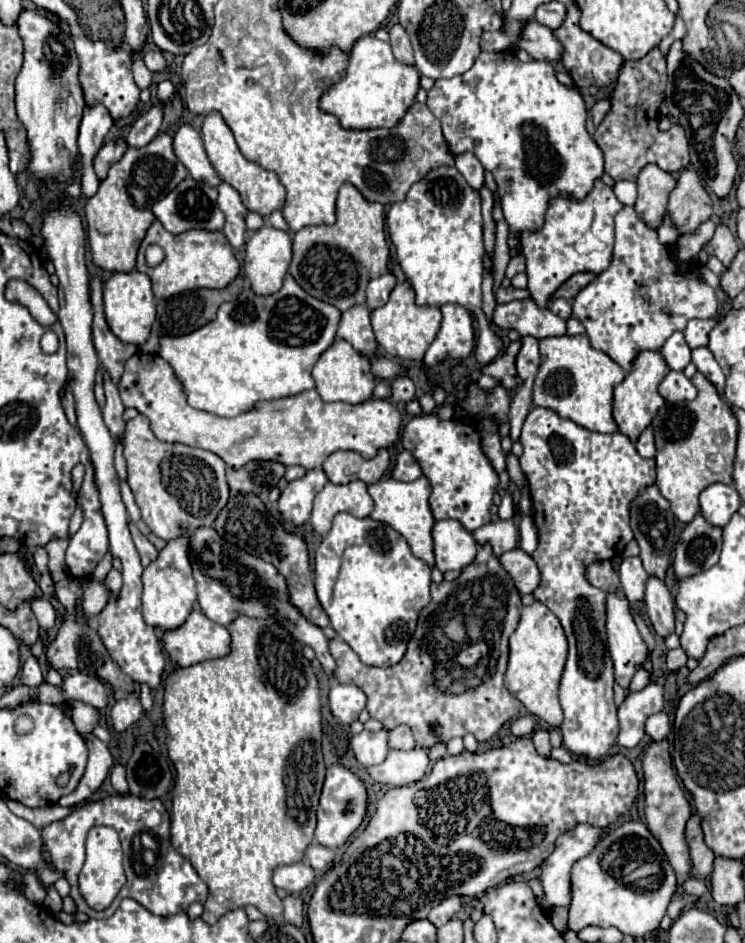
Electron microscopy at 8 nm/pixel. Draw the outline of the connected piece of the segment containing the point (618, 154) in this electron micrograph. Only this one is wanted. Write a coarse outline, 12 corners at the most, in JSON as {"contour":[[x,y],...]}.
{"contour":[[666,58],[626,62],[592,134],[606,174],[688,168],[680,124],[658,130]]}

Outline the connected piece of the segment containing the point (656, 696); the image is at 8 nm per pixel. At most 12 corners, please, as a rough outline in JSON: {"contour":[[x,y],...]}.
{"contour":[[664,686],[628,692],[618,746],[638,746],[646,718],[664,710]]}

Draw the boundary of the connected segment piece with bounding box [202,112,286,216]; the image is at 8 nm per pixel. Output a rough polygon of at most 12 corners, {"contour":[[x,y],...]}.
{"contour":[[218,112],[202,122],[218,176],[250,212],[280,210],[286,190],[272,170],[242,156]]}

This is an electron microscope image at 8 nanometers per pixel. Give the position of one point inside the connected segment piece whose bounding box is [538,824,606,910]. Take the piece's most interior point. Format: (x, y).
(575, 844)

